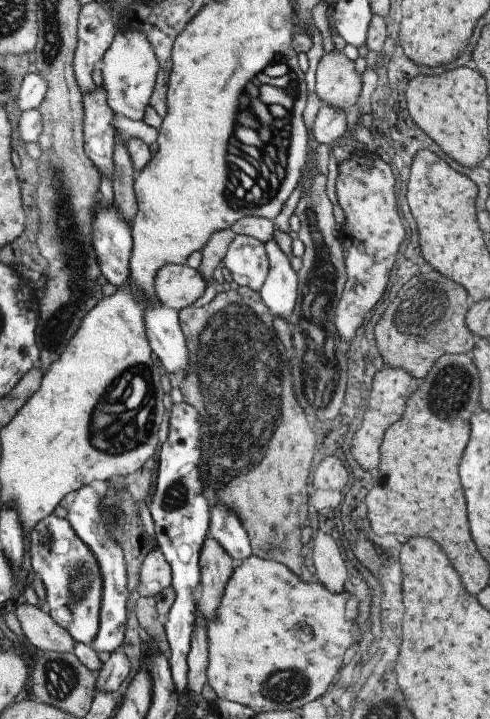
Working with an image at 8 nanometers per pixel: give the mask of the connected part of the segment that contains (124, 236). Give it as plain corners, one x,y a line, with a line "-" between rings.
100,200
97,202
92,221
92,248
100,274
107,283
119,289
129,282
130,228
118,216
112,204
102,208

